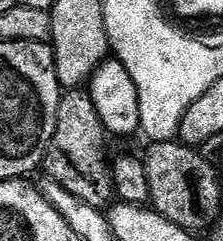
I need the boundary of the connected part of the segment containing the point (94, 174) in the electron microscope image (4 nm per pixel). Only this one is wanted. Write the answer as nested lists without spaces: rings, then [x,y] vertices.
[[[84,88],[65,89],[60,95],[56,127],[44,157],[43,173],[48,173],[51,181],[66,188],[70,196],[78,196],[78,200],[97,208],[107,207],[114,198],[107,140],[103,122],[95,111],[89,91]]]

